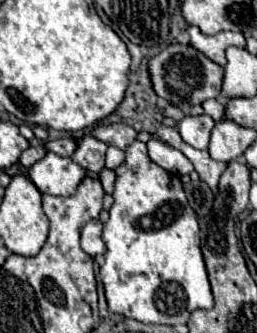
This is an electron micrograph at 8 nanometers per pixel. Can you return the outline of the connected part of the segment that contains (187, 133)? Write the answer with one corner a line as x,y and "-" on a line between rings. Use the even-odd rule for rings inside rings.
199,115
199,117
185,117
179,123
179,133
185,143
189,143
195,149
207,149
209,137
213,131
215,121
209,115

